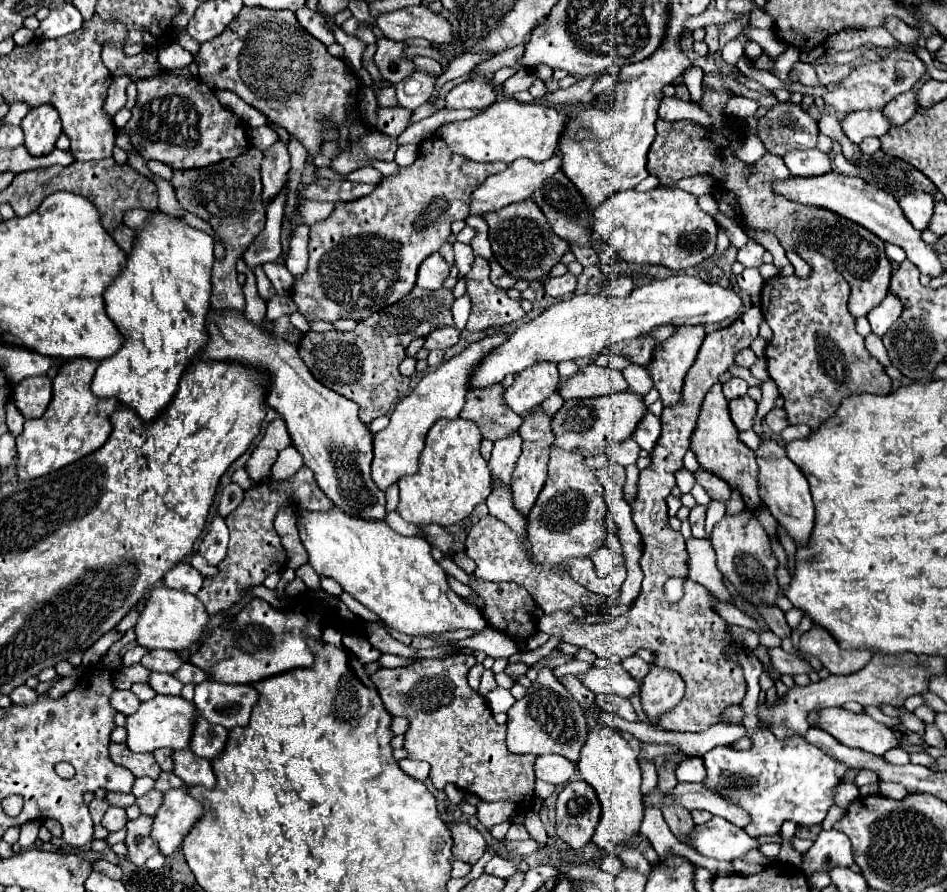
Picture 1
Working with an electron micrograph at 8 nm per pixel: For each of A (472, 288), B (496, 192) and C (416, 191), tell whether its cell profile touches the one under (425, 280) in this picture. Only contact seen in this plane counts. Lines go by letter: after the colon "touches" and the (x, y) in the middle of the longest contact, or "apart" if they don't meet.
A: apart
B: apart
C: touches (419, 266)

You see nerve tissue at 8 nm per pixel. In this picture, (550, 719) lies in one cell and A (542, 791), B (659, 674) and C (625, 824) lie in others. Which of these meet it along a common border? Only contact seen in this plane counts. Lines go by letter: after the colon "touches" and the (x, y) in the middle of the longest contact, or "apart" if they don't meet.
A: apart
B: apart
C: touches (583, 745)

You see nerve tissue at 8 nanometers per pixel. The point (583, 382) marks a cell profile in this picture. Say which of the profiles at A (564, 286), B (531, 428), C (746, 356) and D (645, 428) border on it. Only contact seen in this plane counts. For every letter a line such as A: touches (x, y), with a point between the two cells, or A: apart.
A: apart
B: apart
C: apart
D: apart

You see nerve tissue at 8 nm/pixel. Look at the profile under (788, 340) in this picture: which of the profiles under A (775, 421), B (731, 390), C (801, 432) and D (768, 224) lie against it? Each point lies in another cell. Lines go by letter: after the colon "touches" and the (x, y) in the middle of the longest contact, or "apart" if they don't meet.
A: touches (786, 414)
B: apart
C: touches (801, 423)
D: touches (837, 271)

